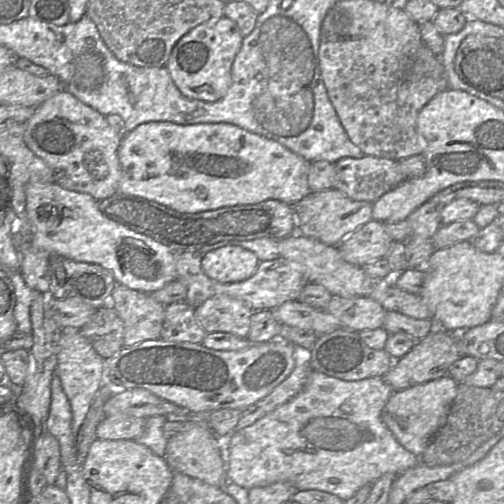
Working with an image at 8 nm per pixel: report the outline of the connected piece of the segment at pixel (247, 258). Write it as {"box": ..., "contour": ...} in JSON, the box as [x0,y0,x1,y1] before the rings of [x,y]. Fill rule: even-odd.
{"box":[201,246,259,284],"contour":[[[223,246],[202,256],[201,267],[210,279],[231,284],[251,277],[259,262],[257,256],[249,250]]]}

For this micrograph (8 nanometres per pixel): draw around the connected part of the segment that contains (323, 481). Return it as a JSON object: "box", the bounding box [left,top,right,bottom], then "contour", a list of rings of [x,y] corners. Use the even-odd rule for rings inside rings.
{"box":[226,370,421,501],"contour":[[[311,370],[304,387],[295,397],[226,438],[226,482],[247,490],[276,482],[288,482],[298,491],[325,491],[346,501],[362,486],[373,484],[386,473],[400,475],[421,459],[400,445],[382,420],[382,410],[394,392],[383,377],[344,381]]]}

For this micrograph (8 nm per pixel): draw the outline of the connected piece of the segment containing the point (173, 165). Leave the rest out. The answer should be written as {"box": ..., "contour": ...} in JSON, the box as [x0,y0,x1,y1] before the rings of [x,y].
{"box":[117,123,311,213],"contour":[[[144,123],[122,137],[118,158],[122,177],[117,193],[154,201],[181,213],[256,204],[268,199],[294,205],[311,192],[308,185],[309,161],[274,140],[230,123]]]}

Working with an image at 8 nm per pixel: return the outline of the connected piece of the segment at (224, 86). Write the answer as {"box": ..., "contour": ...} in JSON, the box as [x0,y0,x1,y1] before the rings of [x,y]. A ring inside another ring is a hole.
{"box":[166,16,243,102],"contour":[[[226,16],[204,22],[184,35],[174,46],[166,64],[179,91],[189,99],[205,102],[222,99],[231,86],[232,64],[243,38],[236,22]]]}

